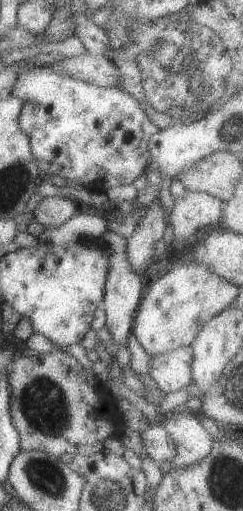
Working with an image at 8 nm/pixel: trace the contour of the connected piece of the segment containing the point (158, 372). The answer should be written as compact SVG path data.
M191 346L149 357L150 377L165 394L187 387L193 383L193 357L194 351Z

